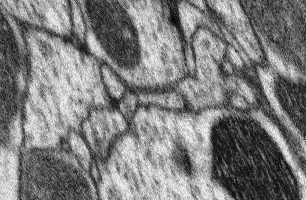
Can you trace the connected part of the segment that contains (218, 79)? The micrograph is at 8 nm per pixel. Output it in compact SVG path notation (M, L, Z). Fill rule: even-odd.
M202 27L196 33L193 45L195 47L195 57L197 58L197 75L189 77L179 86L186 99L190 101L190 109L202 110L212 106L231 105L229 103L229 95L236 91L242 91L242 96L252 103L252 107L259 106L260 97L258 97L258 91L254 91L253 85L256 81L253 76L247 77L247 81L244 81L244 79L232 81L222 71L222 63L224 63L224 59L227 59L229 49L229 44L222 37L218 37L212 29Z

